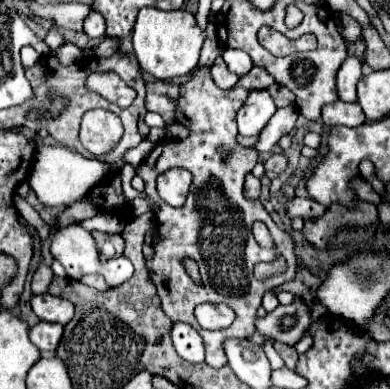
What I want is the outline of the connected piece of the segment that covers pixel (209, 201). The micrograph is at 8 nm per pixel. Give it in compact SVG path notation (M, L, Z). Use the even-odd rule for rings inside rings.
M208 68L194 72L194 78L188 84L180 86L180 104L176 110L176 122L188 126L190 136L186 140L168 140L168 142L160 140L140 166L140 176L146 182L146 194L160 206L160 212L156 214L158 222L156 228L164 232L164 244L160 244L160 248L154 248L154 258L146 262L150 270L150 280L158 288L164 314L172 322L188 322L200 332L206 344L206 364L212 368L222 368L228 364L224 354L226 338L246 338L246 340L252 338L252 334L256 332L254 326L256 310L260 308L262 296L268 290L268 286L282 284L294 278L296 272L296 256L290 234L276 226L276 222L270 218L270 214L260 202L244 198L244 176L256 166L258 158L236 156L236 160L232 160L232 164L224 168L224 164L220 164L220 154L216 152L220 144L228 144L228 148L240 148L240 152L244 152L244 146L236 142L238 136L236 114L244 104L246 96L248 92L244 92L244 88L232 88L232 90L218 88ZM158 164L176 164L178 168L186 168L194 174L190 196L182 208L168 206L164 200L158 198L156 192ZM256 220L262 220L268 228L272 228L274 248L262 248L256 242L252 234L252 224ZM278 254L286 256L286 272L276 274L274 278L258 280L254 276L254 266L264 260L274 262ZM182 258L196 260L200 270L200 284L196 284L190 278L190 274L182 264ZM202 302L224 302L228 306L234 306L236 312L234 324L216 332L204 330L194 316L194 308Z

